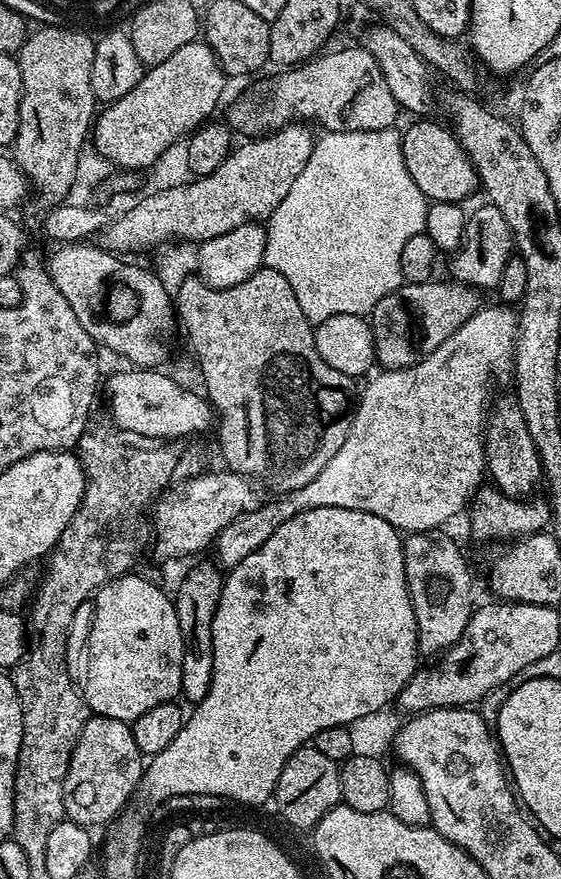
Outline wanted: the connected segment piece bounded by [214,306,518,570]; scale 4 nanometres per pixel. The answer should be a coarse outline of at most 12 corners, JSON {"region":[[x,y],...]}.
{"region":[[518,316],[377,371],[318,478],[214,538],[224,570],[318,506],[443,529],[486,480]]}

